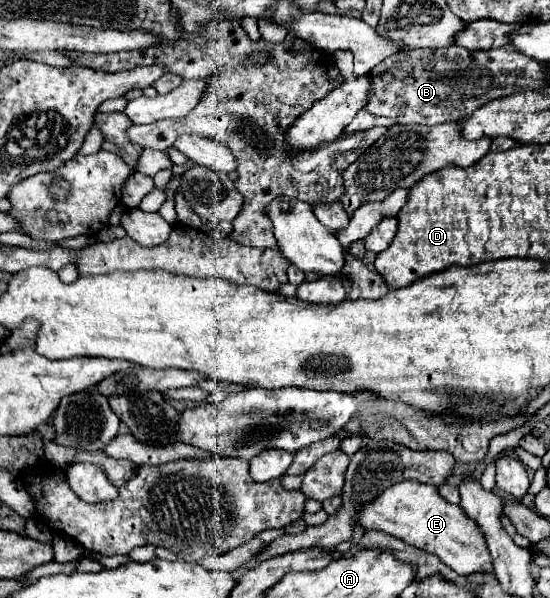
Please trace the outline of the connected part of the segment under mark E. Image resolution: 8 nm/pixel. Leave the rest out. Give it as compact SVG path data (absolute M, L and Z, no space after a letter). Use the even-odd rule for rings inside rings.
M419 481L397 483L383 491L375 501L367 503L357 519L365 529L385 531L387 535L393 535L417 549L437 555L457 575L487 573L495 577L485 533L481 533L479 525L469 519L465 511L459 509L459 505L447 503L433 485L425 485Z

